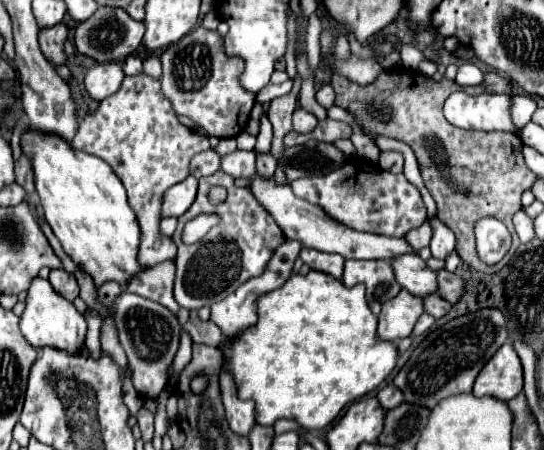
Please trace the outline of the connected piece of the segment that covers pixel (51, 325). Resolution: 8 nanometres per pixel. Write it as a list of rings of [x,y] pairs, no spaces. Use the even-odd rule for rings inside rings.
[[[35,277],[31,281],[31,287],[29,287],[27,297],[25,297],[25,311],[21,315],[19,327],[21,327],[23,337],[37,349],[43,345],[51,345],[57,349],[77,351],[79,347],[83,347],[85,333],[87,333],[87,321],[75,309],[75,305],[71,301],[63,299],[63,295],[59,295],[51,287],[51,283],[47,279],[41,279],[41,277]]]

